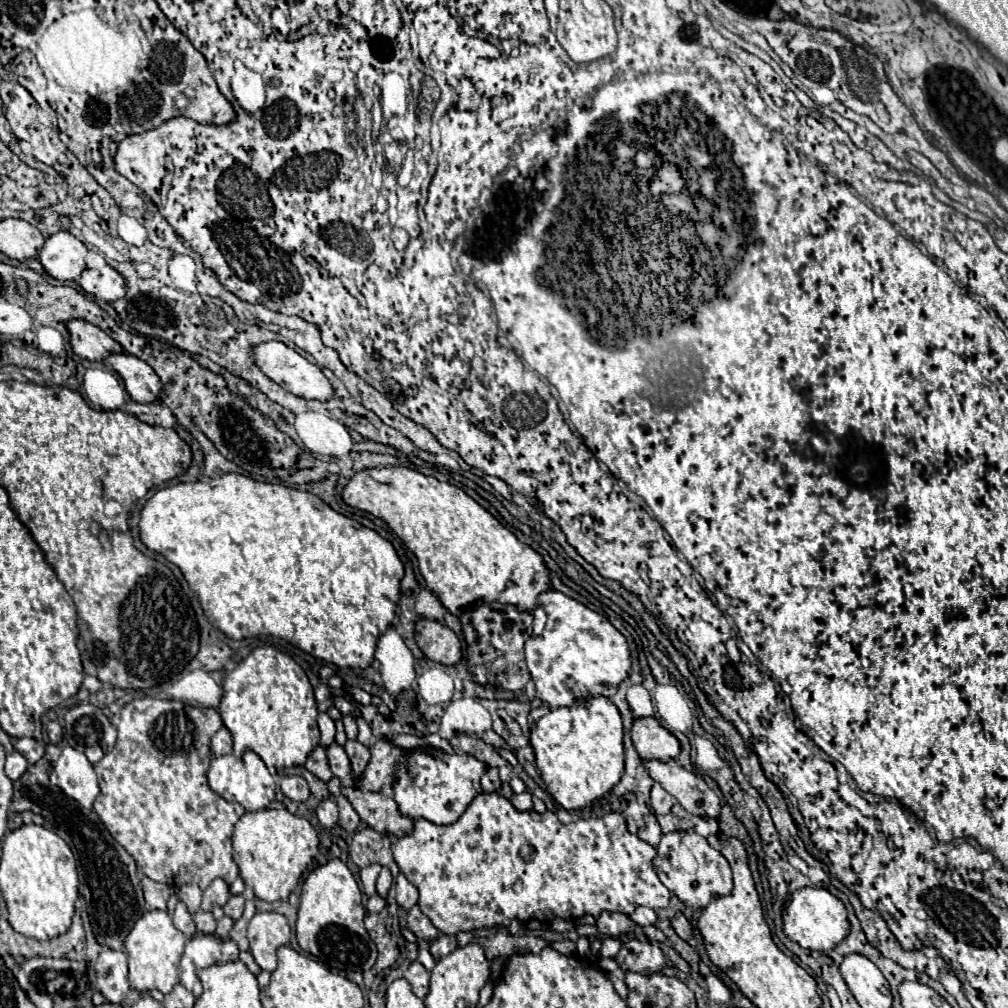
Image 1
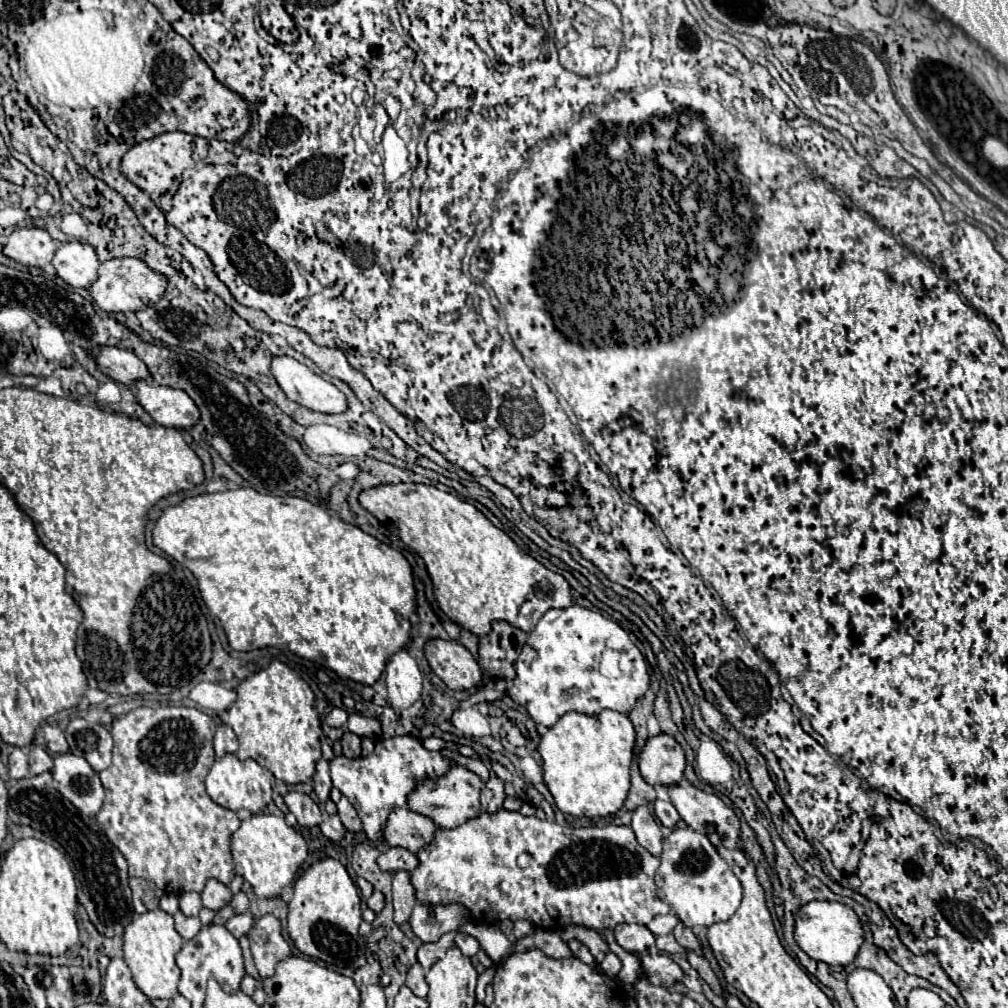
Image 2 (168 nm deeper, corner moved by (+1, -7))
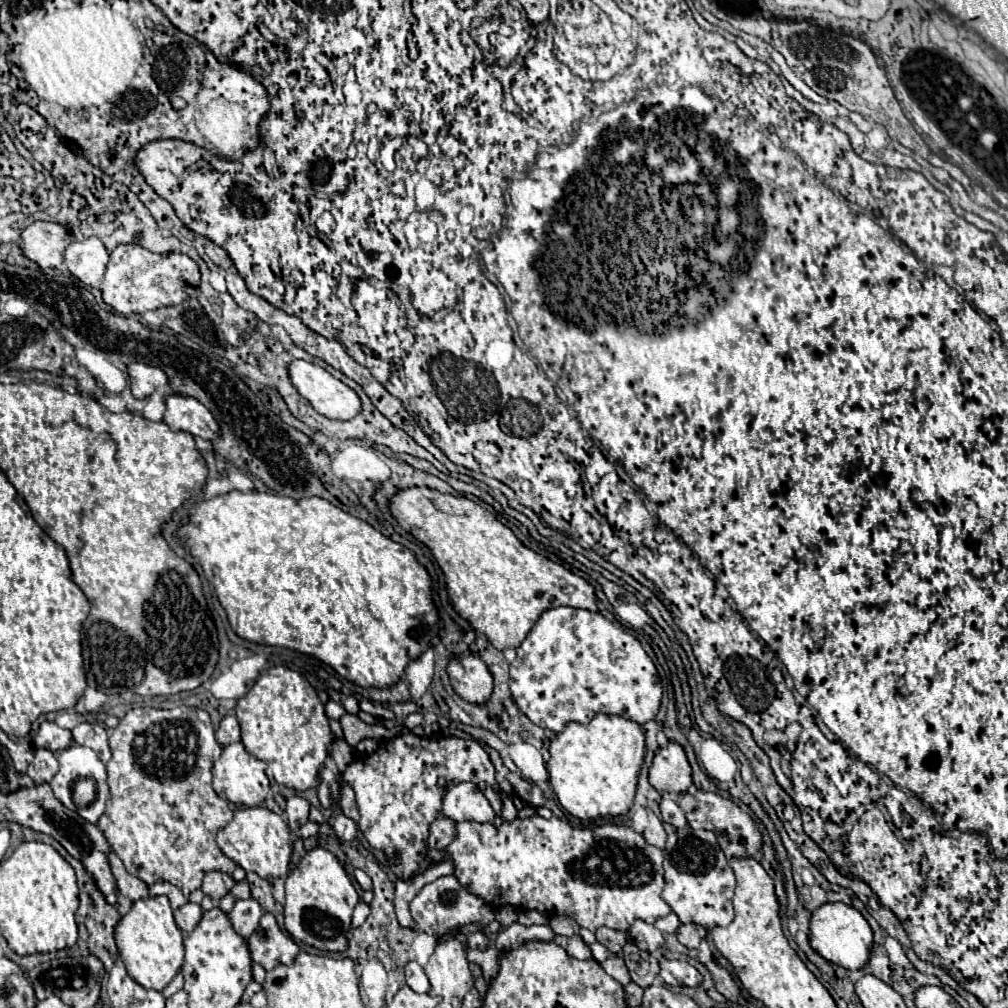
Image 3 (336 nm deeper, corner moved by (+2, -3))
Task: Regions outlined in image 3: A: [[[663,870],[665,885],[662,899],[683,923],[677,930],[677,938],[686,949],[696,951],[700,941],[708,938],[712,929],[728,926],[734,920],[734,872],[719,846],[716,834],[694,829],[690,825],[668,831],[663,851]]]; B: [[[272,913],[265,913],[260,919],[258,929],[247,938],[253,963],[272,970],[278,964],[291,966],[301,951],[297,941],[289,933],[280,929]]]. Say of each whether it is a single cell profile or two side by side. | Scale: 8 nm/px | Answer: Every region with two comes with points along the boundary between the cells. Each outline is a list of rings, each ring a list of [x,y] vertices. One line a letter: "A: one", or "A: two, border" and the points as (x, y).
A: two, border (683, 923), (699, 923), (709, 932)
B: one

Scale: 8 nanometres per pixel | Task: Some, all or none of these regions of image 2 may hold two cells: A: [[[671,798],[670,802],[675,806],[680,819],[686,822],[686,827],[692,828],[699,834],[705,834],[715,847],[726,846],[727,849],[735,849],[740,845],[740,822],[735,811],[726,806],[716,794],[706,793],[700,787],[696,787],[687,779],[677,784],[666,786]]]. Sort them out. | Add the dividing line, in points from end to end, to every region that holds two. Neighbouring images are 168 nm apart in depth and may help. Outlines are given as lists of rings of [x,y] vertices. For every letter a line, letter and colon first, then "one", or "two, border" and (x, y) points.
A: one

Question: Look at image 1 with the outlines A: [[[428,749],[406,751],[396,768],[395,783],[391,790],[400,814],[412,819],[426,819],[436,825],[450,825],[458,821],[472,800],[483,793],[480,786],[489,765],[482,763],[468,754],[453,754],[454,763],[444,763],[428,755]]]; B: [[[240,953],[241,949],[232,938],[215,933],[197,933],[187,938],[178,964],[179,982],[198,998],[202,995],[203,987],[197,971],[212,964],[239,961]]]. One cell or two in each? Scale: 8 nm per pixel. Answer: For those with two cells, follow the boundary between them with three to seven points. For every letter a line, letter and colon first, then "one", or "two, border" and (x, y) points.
A: one
B: one

